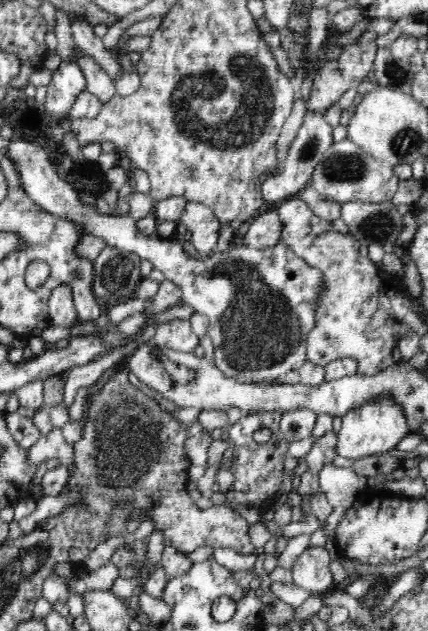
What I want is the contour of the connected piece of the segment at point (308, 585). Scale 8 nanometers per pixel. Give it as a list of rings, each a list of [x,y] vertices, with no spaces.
[[[309,546],[294,562],[293,584],[312,594],[327,594],[334,589],[333,574],[329,569],[330,554],[324,546]]]

